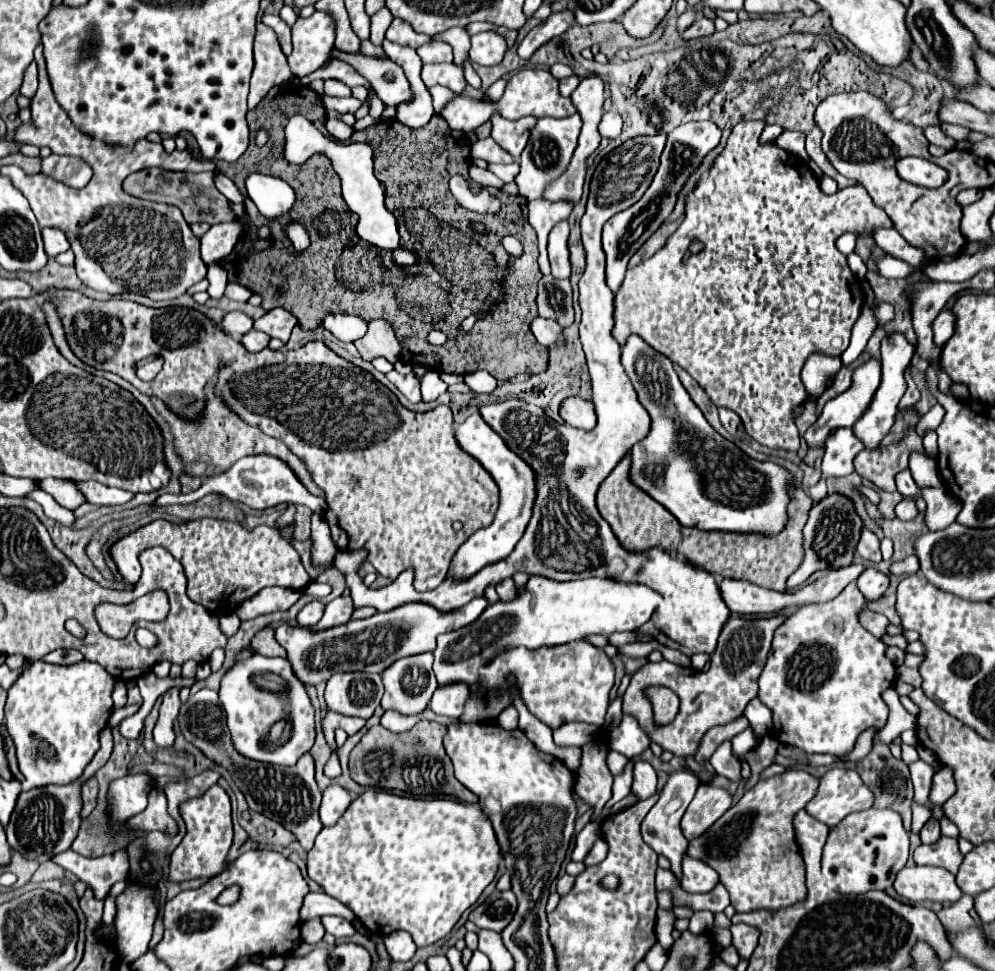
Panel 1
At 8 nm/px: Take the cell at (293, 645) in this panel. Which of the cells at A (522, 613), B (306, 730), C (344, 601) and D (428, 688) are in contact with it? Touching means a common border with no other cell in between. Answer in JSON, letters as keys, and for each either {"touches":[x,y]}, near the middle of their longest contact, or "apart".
{"A":{"touches":[458,628]},"B":{"touches":[294,671]},"C":{"touches":[328,628]},"D":{"touches":[404,657]}}

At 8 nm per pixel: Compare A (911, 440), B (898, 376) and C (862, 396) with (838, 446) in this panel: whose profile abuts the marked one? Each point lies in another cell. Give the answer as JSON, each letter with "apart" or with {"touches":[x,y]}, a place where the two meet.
{"A":{"touches":[854,459]},"B":{"touches":[858,438]},"C":{"touches":[844,427]}}

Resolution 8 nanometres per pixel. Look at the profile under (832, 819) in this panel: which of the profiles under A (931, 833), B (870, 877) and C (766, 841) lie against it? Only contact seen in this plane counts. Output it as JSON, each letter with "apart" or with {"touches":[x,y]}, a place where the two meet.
{"A":"apart","B":{"touches":[849,814]},"C":{"touches":[813,796]}}

